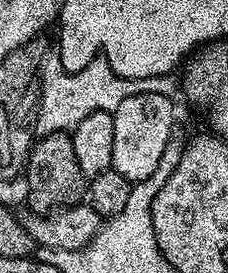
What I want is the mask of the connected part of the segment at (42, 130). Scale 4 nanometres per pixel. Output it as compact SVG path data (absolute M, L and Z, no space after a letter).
M49 54L40 66L40 106L34 128L40 136L48 136L52 132L71 133L78 122L82 122L82 118L95 112L113 113L126 98L147 92L175 97L175 92L178 92L177 77L169 74L145 80L127 80L114 74L114 70L102 58L91 60L82 70L70 73L62 66L59 55Z

